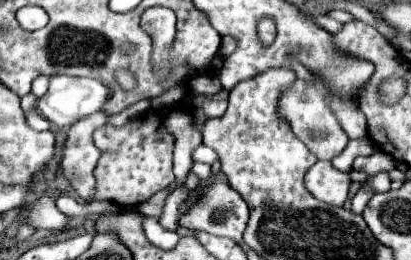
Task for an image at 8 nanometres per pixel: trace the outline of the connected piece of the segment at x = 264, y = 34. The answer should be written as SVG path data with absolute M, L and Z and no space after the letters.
M263 18L259 22L259 38L263 42L263 46L269 46L269 42L275 38L275 22L269 18Z

